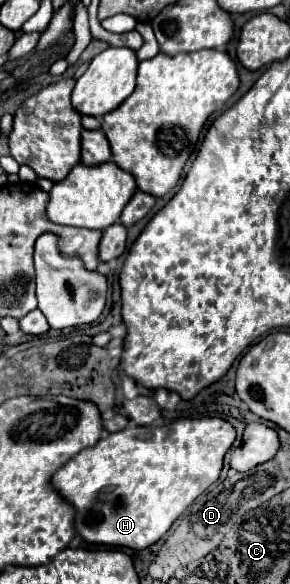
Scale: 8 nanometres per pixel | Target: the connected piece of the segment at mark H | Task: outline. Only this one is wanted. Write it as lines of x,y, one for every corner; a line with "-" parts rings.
219,416
201,418
177,418
163,426
127,426
121,432
107,434
95,446
85,448
81,454
71,458
61,472
53,476
53,486
57,492
75,504
77,534
91,544
127,546
133,550
143,550
155,544
171,524
185,512
189,504
195,502
213,482
217,482
225,452
235,442
235,428

